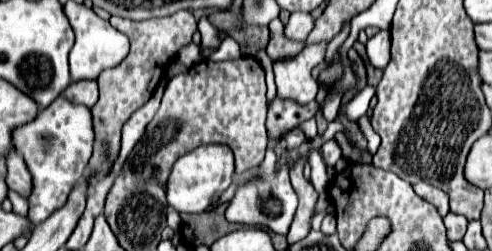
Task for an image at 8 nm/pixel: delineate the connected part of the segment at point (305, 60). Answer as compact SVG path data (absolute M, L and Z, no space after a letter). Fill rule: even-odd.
M317 43L305 47L297 57L285 63L275 63L275 85L279 99L291 99L299 105L307 105L317 95L317 83L311 75L311 69L325 61L327 43Z

